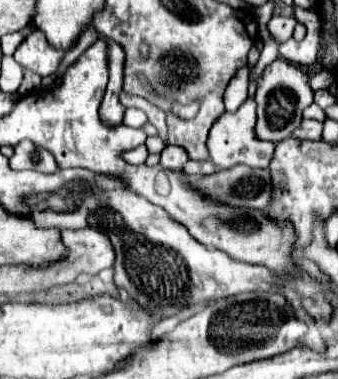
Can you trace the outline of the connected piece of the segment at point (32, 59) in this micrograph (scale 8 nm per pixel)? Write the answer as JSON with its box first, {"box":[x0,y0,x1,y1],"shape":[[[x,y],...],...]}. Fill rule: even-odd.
{"box":[16,30,64,78],"shape":[[[34,30],[16,50],[16,62],[32,68],[42,78],[56,72],[62,56],[64,52],[54,52],[50,44],[46,44],[46,38],[42,36],[42,32],[38,30]]]}

